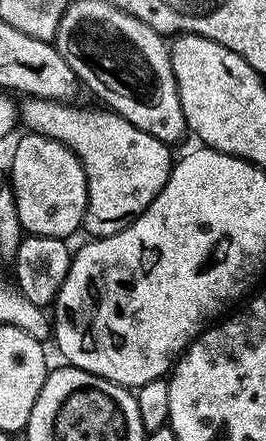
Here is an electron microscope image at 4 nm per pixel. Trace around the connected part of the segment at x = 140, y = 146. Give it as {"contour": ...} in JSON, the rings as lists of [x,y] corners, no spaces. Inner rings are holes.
{"contour":[[[25,97],[19,103],[19,119],[25,123],[34,135],[46,135],[59,141],[67,149],[75,153],[77,160],[83,165],[83,173],[87,177],[87,209],[83,231],[86,236],[100,237],[114,235],[127,225],[135,222],[142,213],[155,201],[155,197],[167,185],[170,173],[173,172],[175,155],[172,155],[170,144],[151,137],[151,133],[143,133],[131,121],[114,111],[97,107],[76,107],[76,102],[60,103],[54,99],[35,99]]]}

